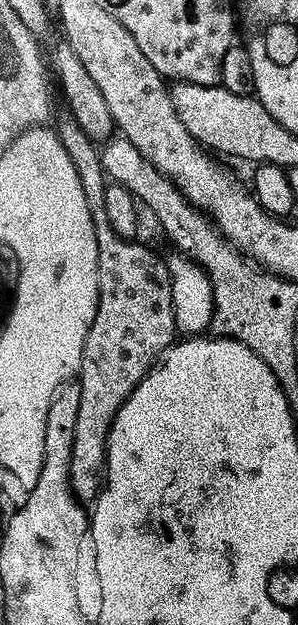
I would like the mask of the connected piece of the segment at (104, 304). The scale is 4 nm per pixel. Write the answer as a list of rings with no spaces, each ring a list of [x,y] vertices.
[[[72,115],[66,116],[66,121],[56,126],[55,132],[67,155],[71,155],[71,163],[75,163],[79,183],[83,183],[87,207],[93,213],[99,251],[99,303],[91,329],[84,337],[78,369],[77,382],[81,396],[69,468],[73,496],[87,505],[96,500],[100,490],[106,439],[113,419],[131,391],[172,348],[177,337],[177,322],[174,319],[172,283],[166,258],[161,255],[156,257],[148,244],[121,238],[108,222],[107,212],[104,211],[107,176],[101,162],[102,150],[85,134]]]

